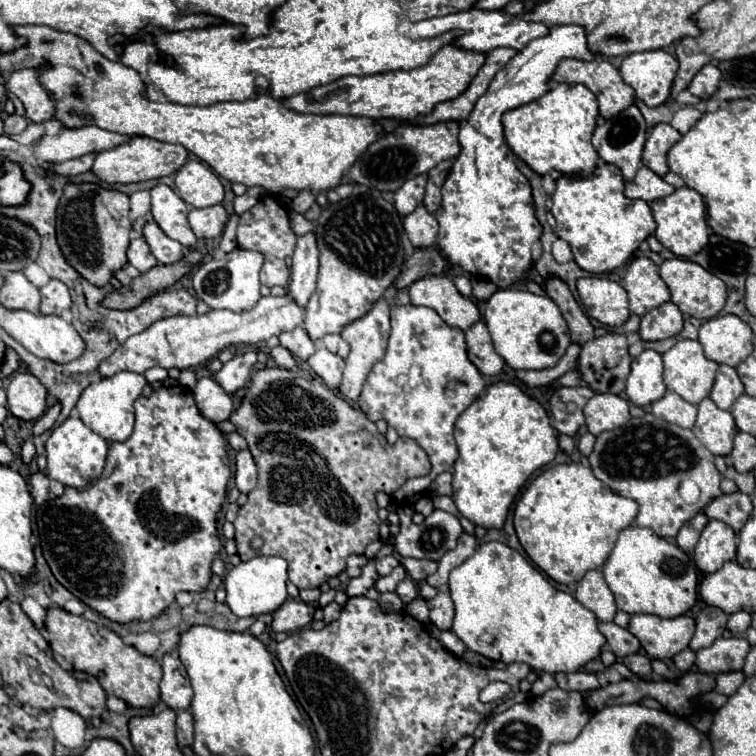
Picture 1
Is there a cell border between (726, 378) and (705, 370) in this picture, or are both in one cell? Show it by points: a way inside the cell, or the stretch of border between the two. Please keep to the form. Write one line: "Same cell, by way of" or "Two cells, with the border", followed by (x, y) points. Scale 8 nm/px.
Two cells, with the border (709, 397), (710, 392), (712, 391), (712, 386), (714, 385), (714, 380), (716, 379), (716, 374), (719, 365)

